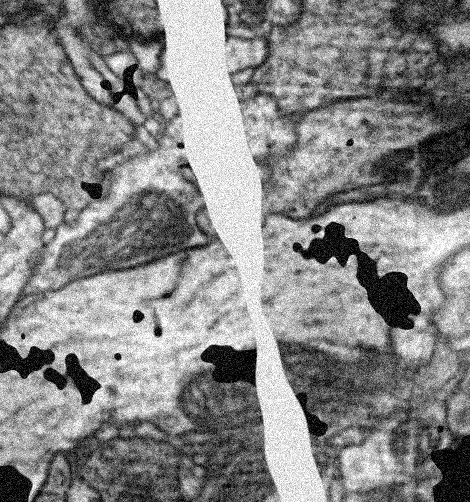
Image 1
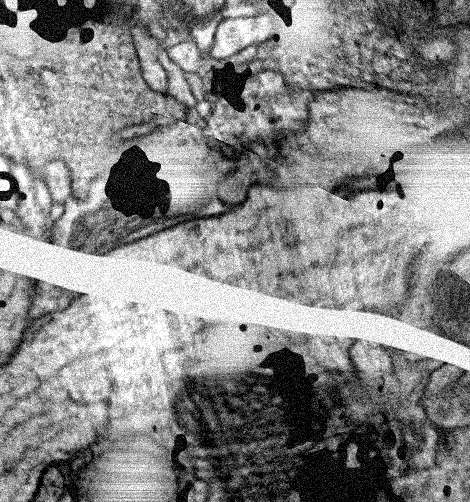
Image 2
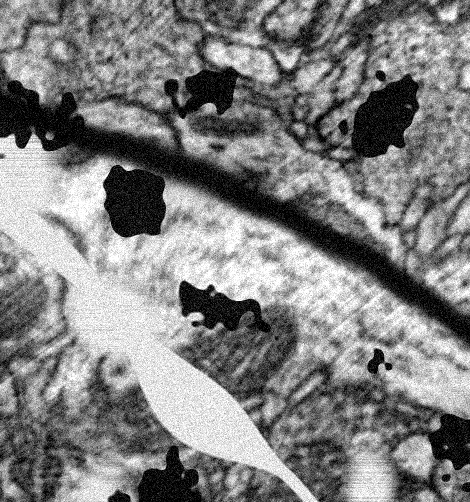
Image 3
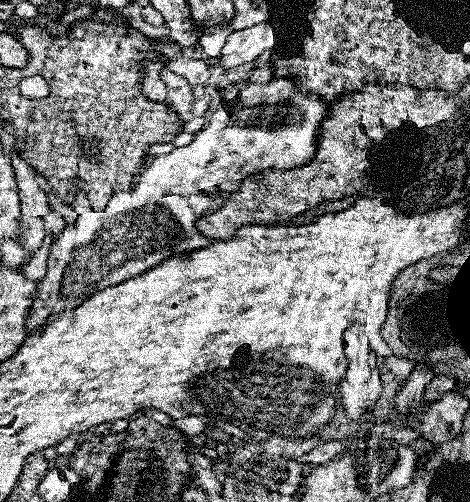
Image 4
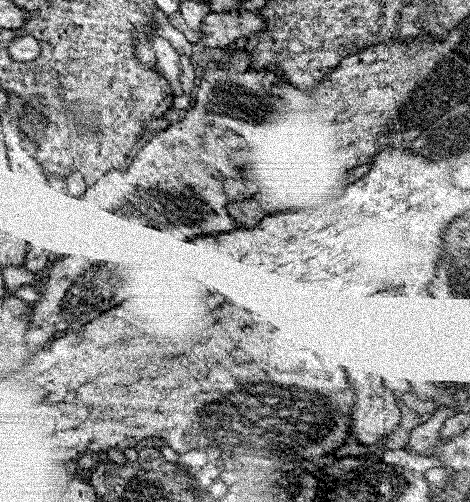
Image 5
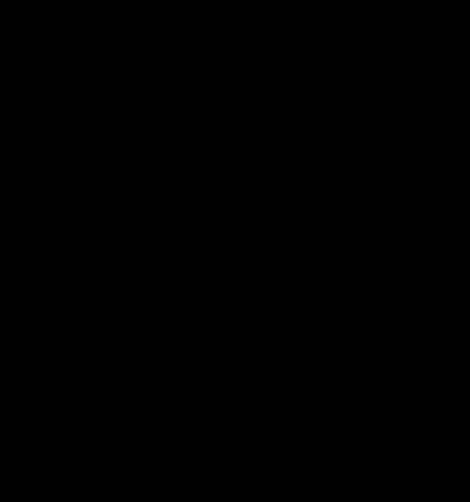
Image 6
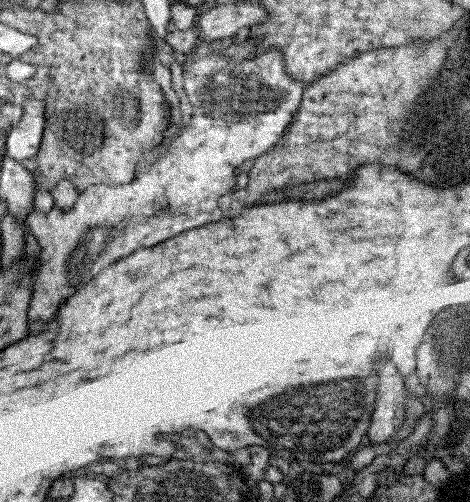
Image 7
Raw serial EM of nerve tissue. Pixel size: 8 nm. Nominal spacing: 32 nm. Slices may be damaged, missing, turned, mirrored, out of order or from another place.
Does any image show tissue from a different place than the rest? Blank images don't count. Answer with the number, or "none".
none

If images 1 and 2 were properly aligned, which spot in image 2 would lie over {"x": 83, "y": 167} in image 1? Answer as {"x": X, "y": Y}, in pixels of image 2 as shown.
{"x": 97, "y": 135}

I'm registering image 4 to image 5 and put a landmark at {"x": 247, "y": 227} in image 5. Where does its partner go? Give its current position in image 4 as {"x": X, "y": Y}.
{"x": 222, "y": 241}

